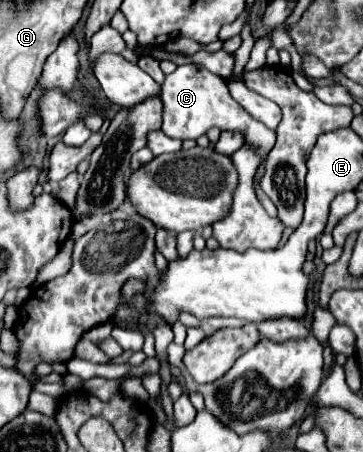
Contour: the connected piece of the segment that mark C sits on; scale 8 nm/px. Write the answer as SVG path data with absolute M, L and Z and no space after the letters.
M193 65L177 67L171 73L171 79L167 75L165 89L161 89L161 101L163 101L163 127L161 131L171 139L199 139L205 135L209 127L219 127L221 131L239 131L245 137L245 145L253 147L255 153L265 159L265 155L275 145L275 131L267 129L263 123L255 121L241 105L235 103L235 99L229 95L225 87L225 79L221 77L193 77Z

